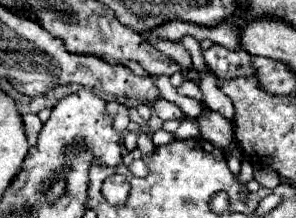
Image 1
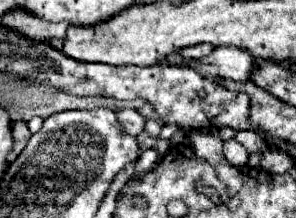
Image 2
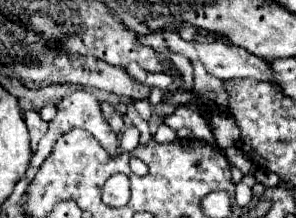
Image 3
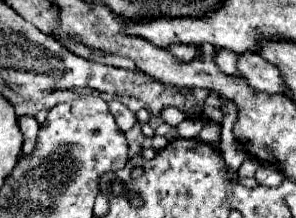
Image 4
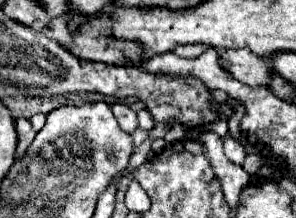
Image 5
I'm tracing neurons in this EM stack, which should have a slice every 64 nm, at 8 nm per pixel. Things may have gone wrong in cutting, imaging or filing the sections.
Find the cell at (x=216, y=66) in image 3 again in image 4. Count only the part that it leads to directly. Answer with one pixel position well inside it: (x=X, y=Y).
(x=227, y=60)

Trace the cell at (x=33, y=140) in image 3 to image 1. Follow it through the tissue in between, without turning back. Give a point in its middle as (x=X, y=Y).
(x=33, y=125)

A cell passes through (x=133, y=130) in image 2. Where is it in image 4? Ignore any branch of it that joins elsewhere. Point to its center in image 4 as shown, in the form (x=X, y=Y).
(x=125, y=119)

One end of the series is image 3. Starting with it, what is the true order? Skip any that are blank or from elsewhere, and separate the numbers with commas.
3, 1, 4, 5, 2

